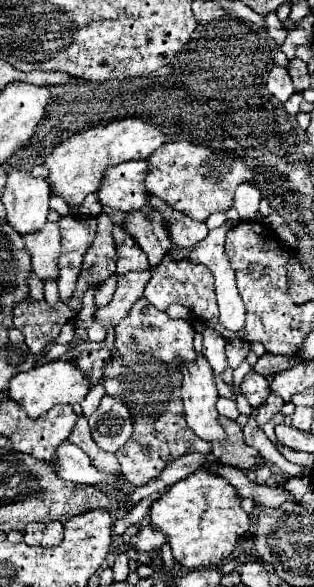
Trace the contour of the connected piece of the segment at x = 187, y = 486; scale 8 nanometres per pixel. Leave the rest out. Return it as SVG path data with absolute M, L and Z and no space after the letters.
M211 471L193 473L187 479L173 485L159 501L155 501L151 505L149 515L151 515L151 525L155 529L161 529L163 535L169 539L175 561L187 569L219 565L225 557L229 557L233 553L237 541L249 533L249 515L241 509L241 499L237 497L237 489L233 485L229 485L227 479L223 479L221 475L211 473Z

